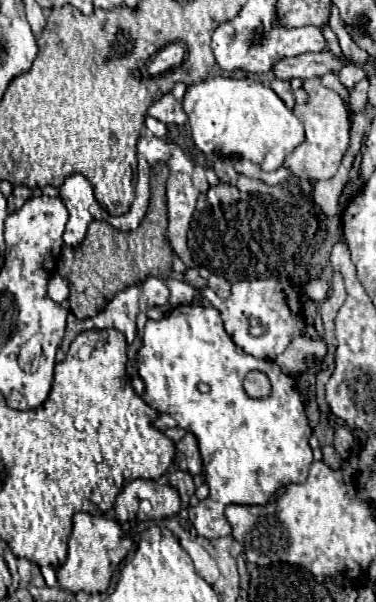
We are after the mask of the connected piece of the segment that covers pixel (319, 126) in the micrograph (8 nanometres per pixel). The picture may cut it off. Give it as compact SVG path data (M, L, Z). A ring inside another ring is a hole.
M319 77L307 79L303 83L303 89L307 91L309 101L305 105L295 105L293 113L305 125L305 141L285 157L283 167L289 169L291 175L301 179L309 179L309 181L329 179L339 169L341 157L349 145L349 113L343 99L335 91L323 87Z

